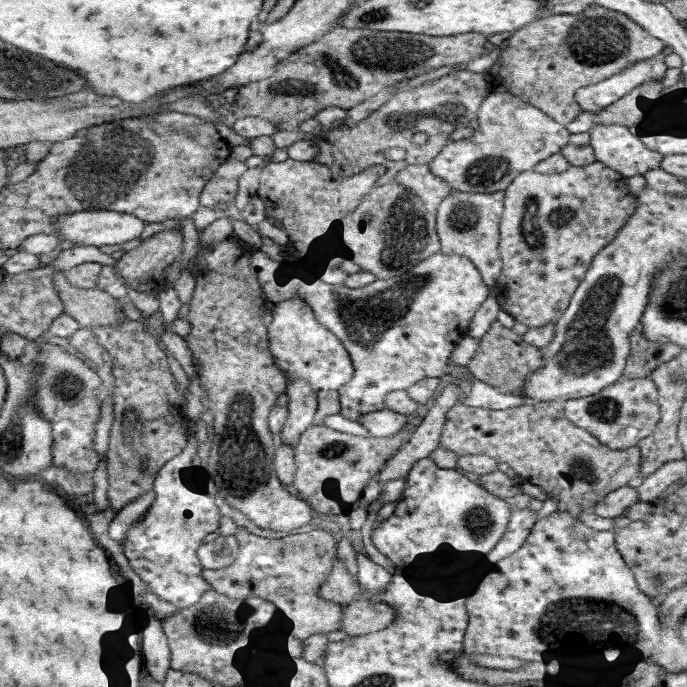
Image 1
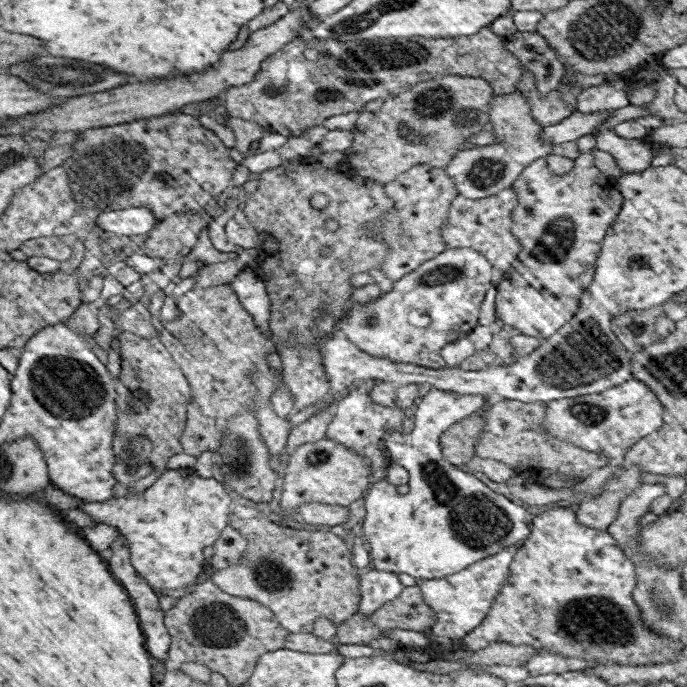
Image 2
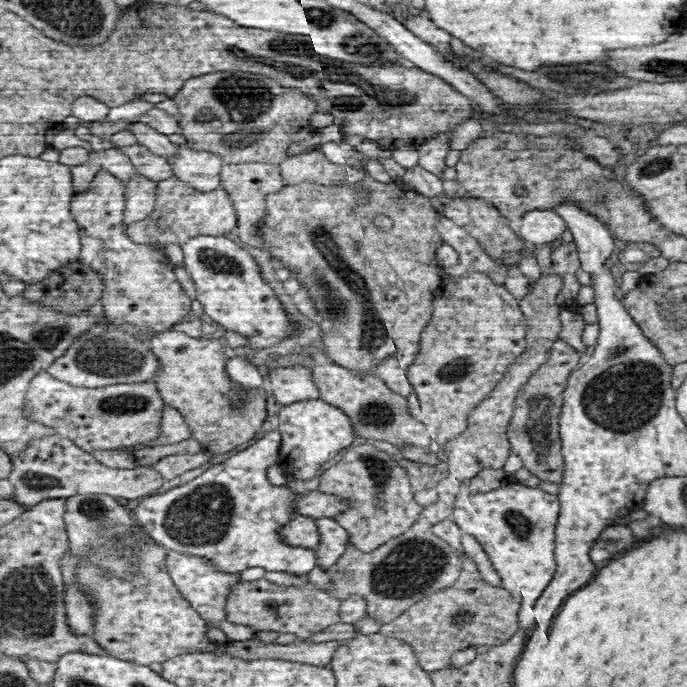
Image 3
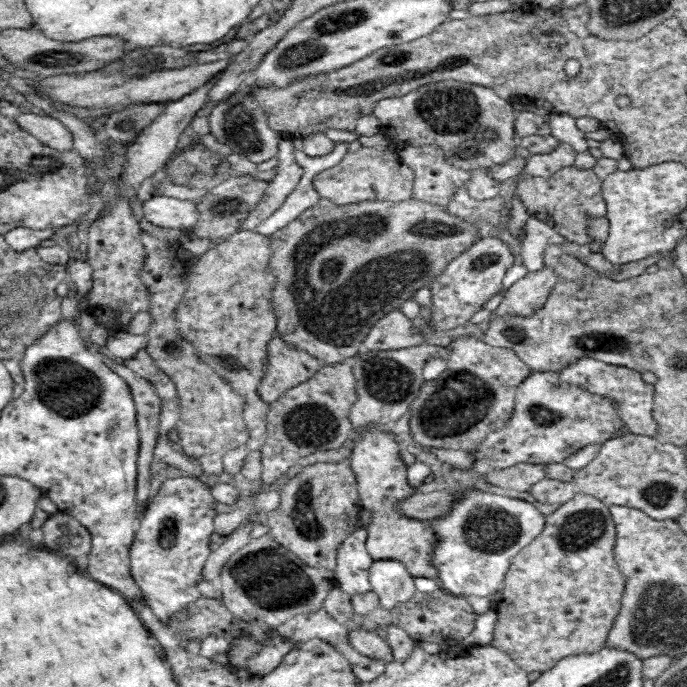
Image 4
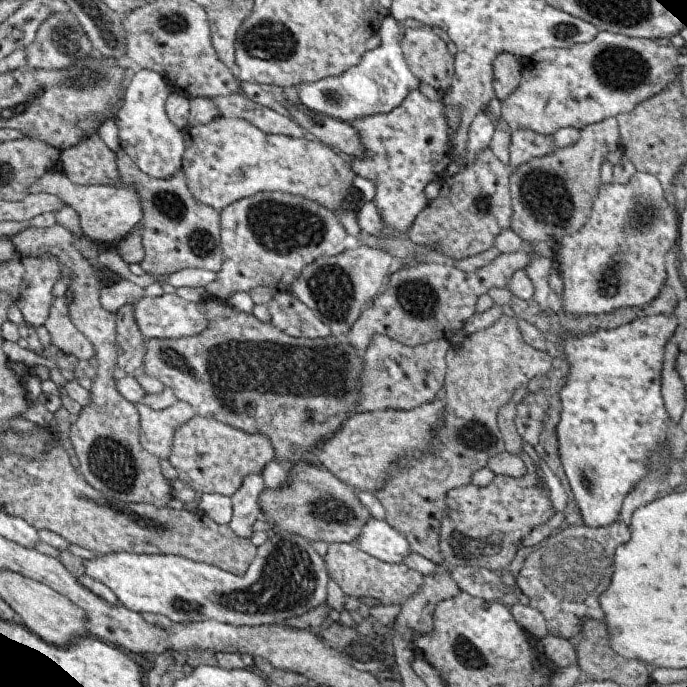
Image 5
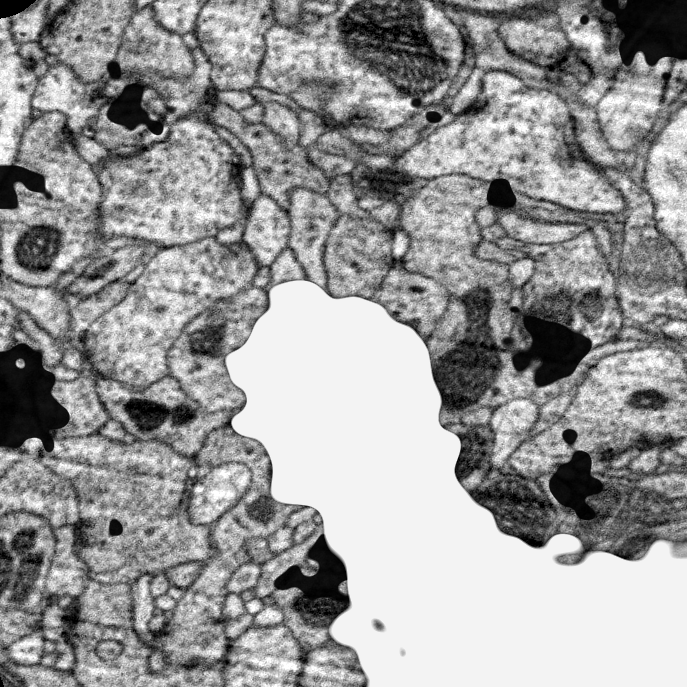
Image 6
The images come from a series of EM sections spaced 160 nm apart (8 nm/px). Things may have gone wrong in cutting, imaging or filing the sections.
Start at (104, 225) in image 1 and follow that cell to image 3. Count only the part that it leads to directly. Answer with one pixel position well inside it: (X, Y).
(542, 227)

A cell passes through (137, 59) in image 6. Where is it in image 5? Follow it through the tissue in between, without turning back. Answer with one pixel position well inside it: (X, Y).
(505, 68)

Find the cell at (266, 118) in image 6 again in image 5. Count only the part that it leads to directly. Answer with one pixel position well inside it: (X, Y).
(526, 143)

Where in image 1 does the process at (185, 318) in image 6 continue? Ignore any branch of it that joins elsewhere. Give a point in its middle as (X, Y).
(621, 416)

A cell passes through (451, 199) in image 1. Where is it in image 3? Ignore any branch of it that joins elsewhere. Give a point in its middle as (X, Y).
(179, 213)

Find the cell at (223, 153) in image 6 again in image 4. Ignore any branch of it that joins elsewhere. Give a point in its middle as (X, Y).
(382, 473)

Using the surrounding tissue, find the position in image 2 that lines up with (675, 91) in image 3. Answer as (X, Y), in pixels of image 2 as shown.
(15, 82)

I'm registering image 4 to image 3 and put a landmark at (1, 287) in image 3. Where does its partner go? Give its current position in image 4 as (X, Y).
(681, 296)

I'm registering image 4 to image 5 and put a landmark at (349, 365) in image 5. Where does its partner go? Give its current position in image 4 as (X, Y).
(326, 330)

